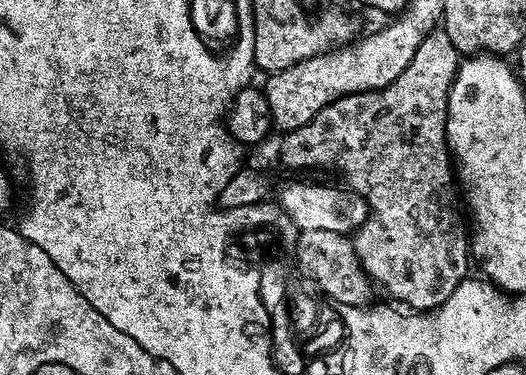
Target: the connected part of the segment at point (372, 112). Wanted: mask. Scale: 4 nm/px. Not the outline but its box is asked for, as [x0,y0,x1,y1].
[280,28,470,312]

